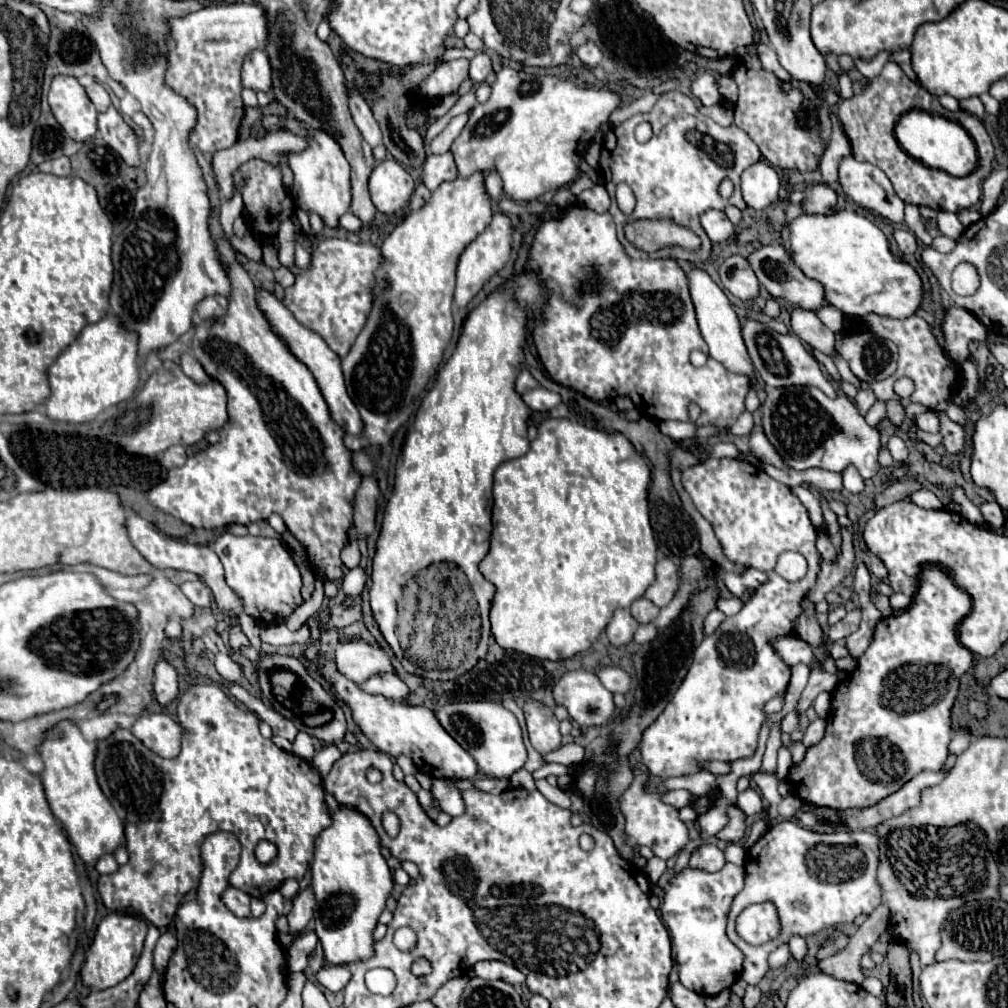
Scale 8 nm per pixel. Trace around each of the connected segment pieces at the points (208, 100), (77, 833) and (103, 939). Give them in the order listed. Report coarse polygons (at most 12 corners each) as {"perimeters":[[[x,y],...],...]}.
{"perimeters":[[[205,5],[167,17],[165,85],[197,111],[201,153],[237,141],[241,63],[265,11]],[[61,721],[41,745],[53,815],[87,867],[125,845],[97,743]],[[101,919],[83,983],[109,989],[129,977],[143,951],[147,921]]]}

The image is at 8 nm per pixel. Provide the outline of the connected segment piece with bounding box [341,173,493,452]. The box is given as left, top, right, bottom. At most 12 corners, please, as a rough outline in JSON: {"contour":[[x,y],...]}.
{"contour":[[481,173],[433,191],[381,243],[341,359],[385,447],[453,335],[455,269],[491,221]]}

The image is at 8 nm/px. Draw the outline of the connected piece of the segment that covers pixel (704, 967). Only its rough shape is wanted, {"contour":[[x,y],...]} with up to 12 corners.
{"contour":[[687,867],[661,915],[679,981],[717,995],[741,977],[727,939],[745,869]]}

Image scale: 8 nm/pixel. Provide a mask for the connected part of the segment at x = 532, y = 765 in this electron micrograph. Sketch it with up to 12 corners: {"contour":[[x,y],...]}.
{"contour":[[527,741],[527,763],[529,773],[537,771],[543,765],[541,755],[531,749]]}

